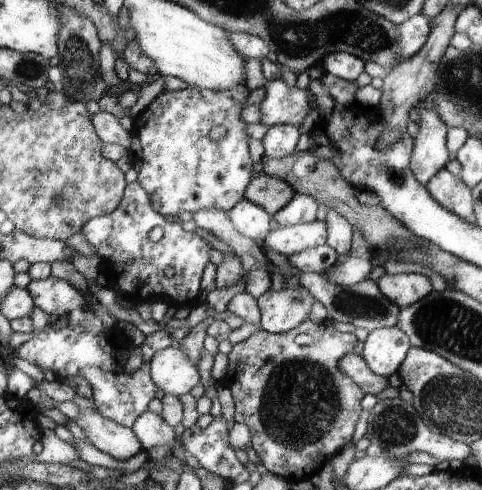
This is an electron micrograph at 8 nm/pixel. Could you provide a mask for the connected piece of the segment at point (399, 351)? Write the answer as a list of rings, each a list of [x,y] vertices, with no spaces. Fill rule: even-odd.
[[[396,327],[375,329],[369,333],[364,340],[362,357],[374,374],[388,379],[401,369],[412,347],[409,337]]]

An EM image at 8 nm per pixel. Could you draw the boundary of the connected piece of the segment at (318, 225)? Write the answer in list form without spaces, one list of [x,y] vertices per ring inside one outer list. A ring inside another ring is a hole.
[[[324,220],[293,226],[278,226],[268,232],[261,243],[276,254],[290,257],[304,250],[324,245],[328,240],[328,225]]]

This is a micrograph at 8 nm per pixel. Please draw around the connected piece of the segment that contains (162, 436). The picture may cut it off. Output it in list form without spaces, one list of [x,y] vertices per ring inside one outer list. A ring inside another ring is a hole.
[[[148,409],[146,412],[142,412],[131,430],[136,434],[136,438],[145,450],[168,446],[174,451],[174,446],[176,446],[175,428],[168,425],[162,416],[155,412]]]

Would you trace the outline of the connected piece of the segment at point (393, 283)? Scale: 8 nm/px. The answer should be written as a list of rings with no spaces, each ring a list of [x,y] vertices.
[[[384,274],[376,280],[380,292],[396,306],[408,307],[422,300],[433,292],[432,282],[428,276],[421,274]]]

